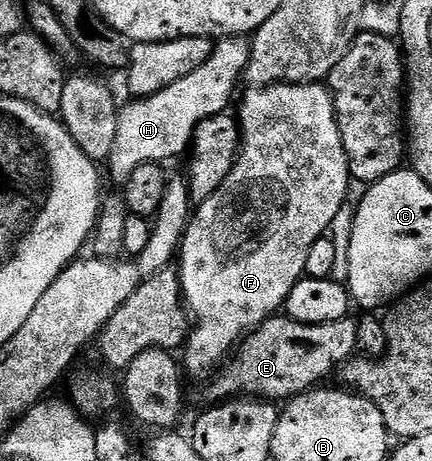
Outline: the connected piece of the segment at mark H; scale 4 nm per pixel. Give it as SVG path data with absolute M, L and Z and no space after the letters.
M234 36L220 39L214 45L211 60L207 60L207 64L195 68L195 72L191 72L191 76L187 76L183 80L175 80L173 84L155 92L150 98L133 98L126 106L124 103L117 111L115 148L111 148L111 156L107 163L109 174L117 181L117 184L124 184L131 176L131 172L135 172L135 168L139 168L139 164L148 162L165 164L168 163L168 158L177 158L180 154L182 157L192 143L197 125L211 116L226 113L230 109L229 101L232 100L237 85L242 85L250 56L251 42L248 37Z

